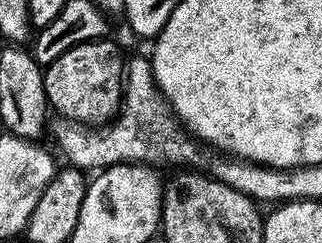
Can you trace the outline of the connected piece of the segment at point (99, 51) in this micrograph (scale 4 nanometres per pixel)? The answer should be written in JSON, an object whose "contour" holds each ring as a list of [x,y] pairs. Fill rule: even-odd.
{"contour":[[[109,39],[70,47],[44,69],[48,104],[61,118],[89,127],[103,127],[120,112],[124,97],[126,57]]]}

